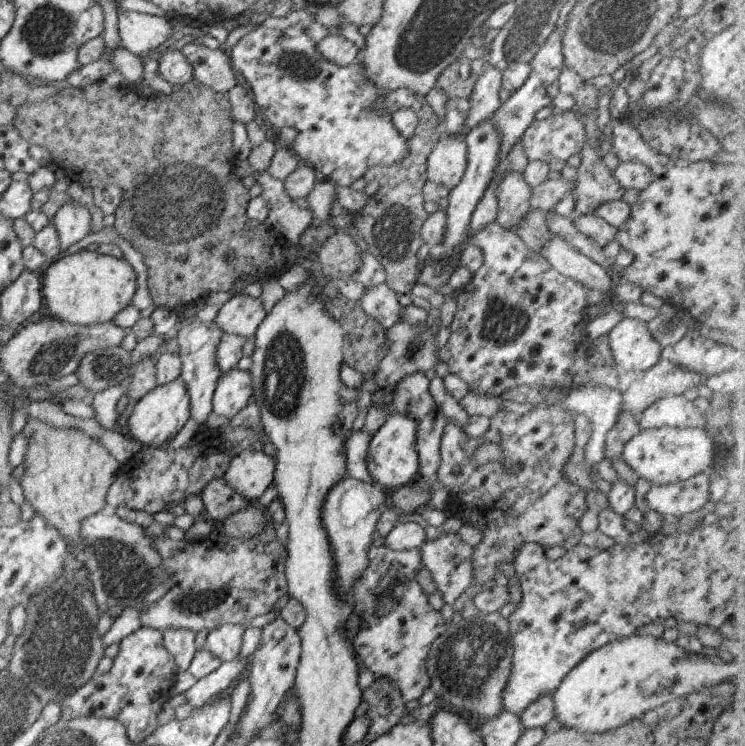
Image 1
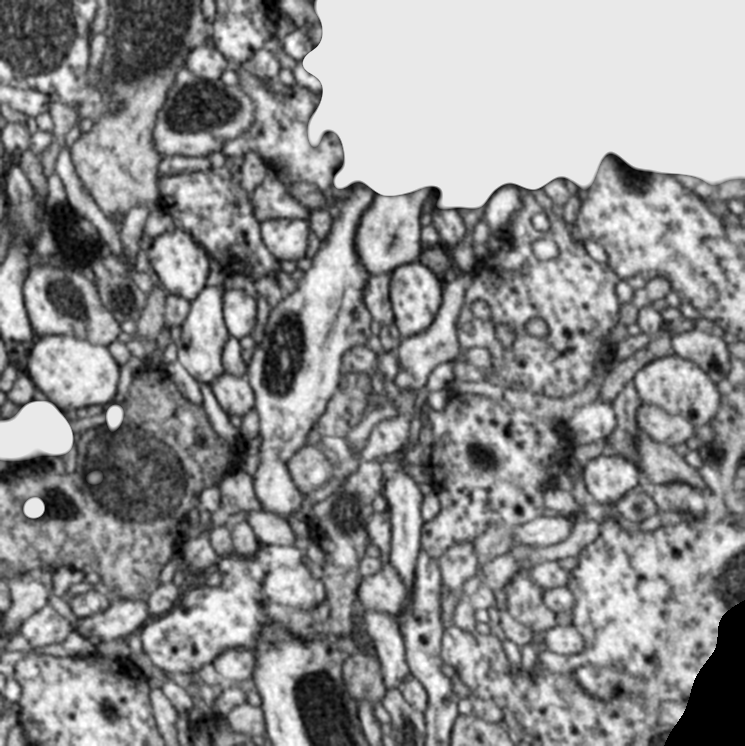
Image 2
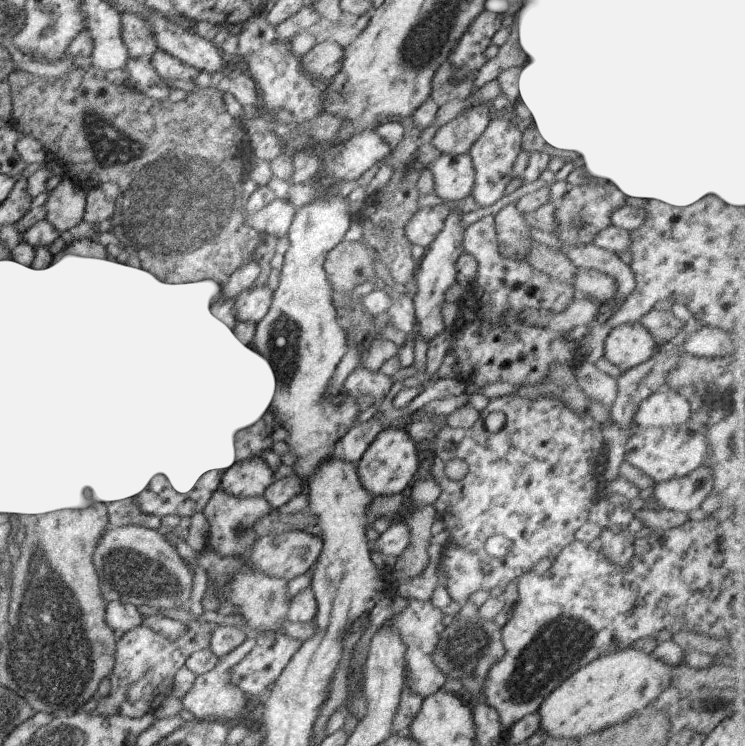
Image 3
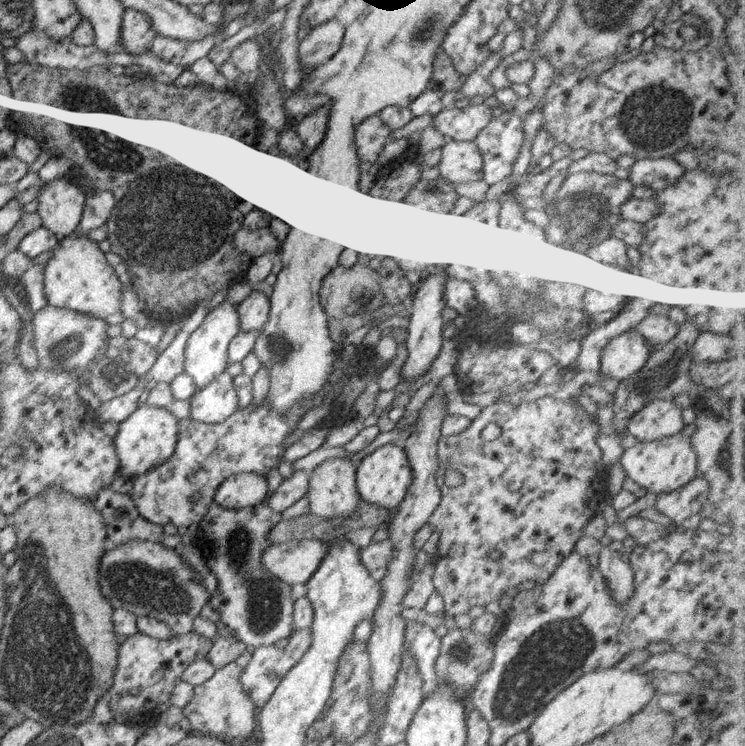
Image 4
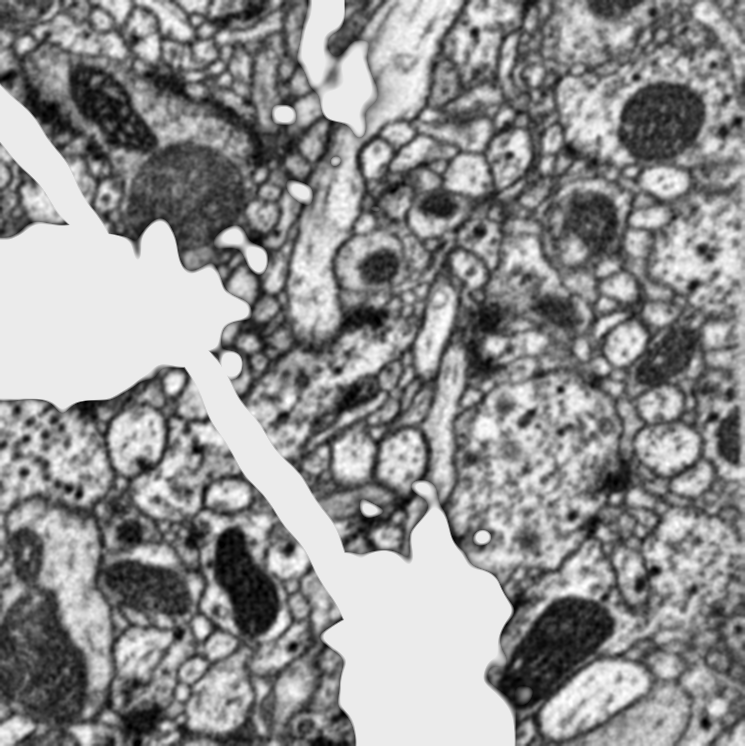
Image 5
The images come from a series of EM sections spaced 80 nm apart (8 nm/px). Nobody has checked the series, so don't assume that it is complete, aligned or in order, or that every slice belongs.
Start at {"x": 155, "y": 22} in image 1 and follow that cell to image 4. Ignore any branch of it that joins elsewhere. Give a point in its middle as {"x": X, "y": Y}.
{"x": 136, "y": 36}

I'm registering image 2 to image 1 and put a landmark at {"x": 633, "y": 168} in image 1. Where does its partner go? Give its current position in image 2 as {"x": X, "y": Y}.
{"x": 557, "y": 648}

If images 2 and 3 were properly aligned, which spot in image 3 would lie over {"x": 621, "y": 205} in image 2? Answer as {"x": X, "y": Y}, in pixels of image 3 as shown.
{"x": 559, "y": 609}

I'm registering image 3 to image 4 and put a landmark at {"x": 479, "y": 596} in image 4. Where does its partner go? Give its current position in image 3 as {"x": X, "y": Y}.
{"x": 482, "y": 585}

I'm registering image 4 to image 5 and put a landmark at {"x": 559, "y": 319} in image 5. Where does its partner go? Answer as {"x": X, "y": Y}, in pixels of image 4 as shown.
{"x": 550, "y": 338}

